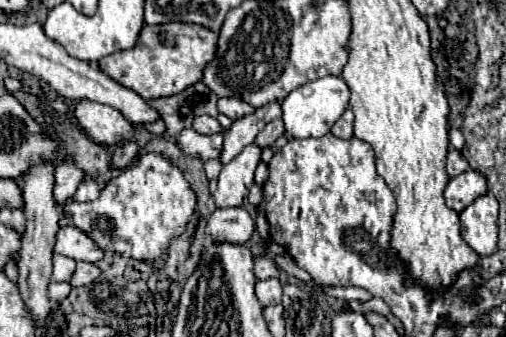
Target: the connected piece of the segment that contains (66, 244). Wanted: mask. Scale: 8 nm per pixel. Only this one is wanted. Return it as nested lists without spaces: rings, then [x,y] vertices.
[[[77,227],[59,229],[55,253],[71,257],[75,261],[89,261],[89,263],[97,263],[105,257],[105,251],[101,251],[93,243],[93,239],[89,239],[83,231],[77,231]]]

